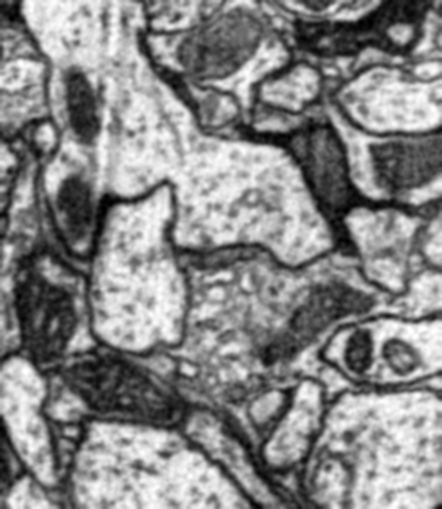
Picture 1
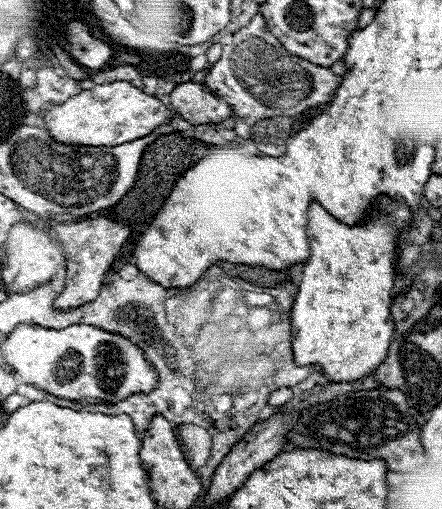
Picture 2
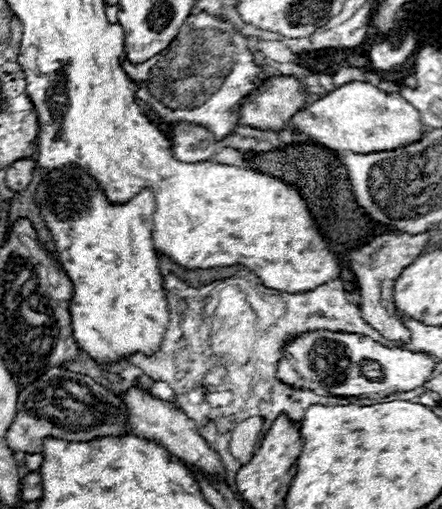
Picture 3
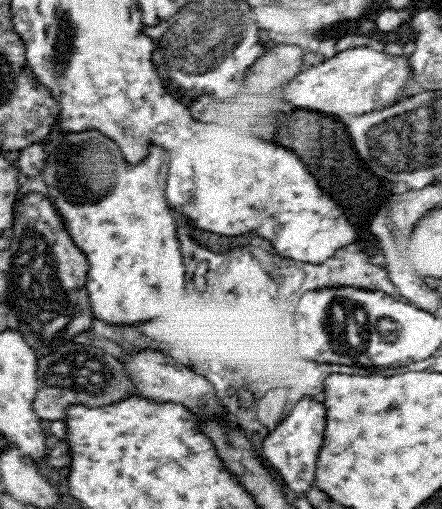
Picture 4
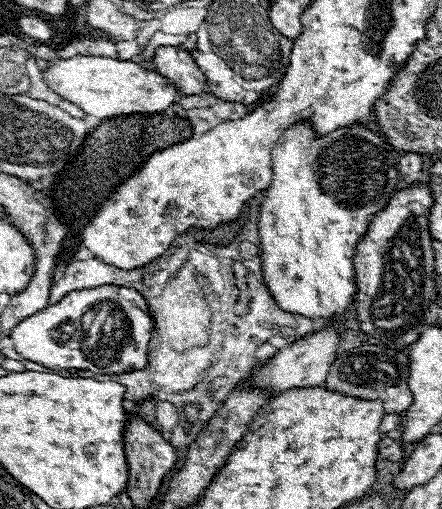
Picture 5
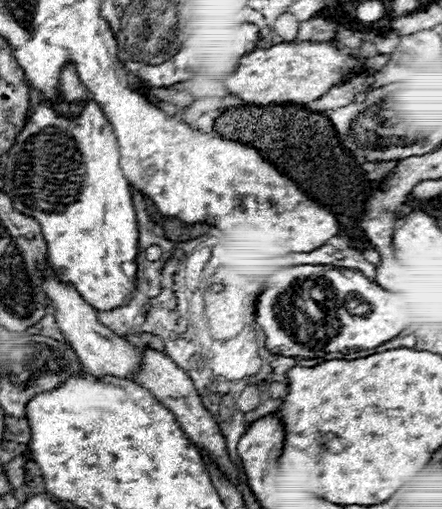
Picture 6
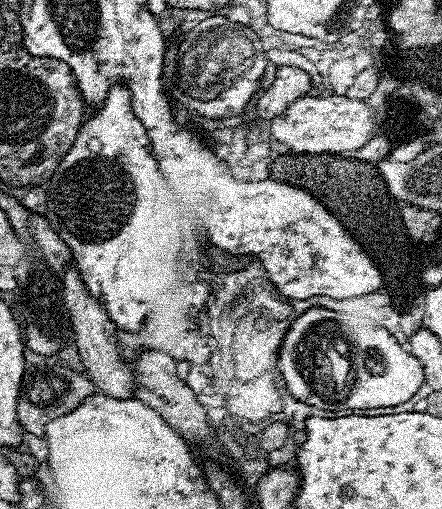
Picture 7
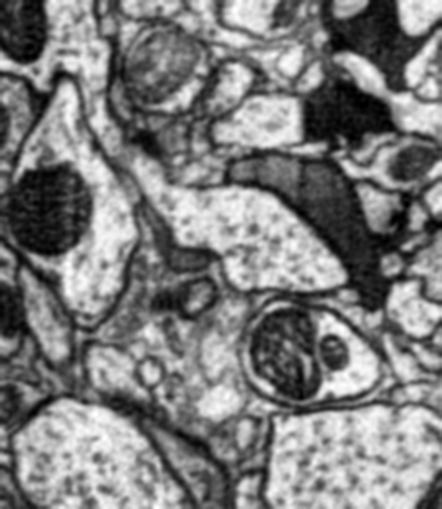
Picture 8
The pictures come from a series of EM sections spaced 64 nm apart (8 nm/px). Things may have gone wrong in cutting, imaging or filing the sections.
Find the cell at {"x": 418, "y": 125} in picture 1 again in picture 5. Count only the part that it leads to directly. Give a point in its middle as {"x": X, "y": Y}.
{"x": 104, "y": 88}

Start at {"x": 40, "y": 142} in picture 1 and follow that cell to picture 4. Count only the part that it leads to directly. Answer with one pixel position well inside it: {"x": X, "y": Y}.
{"x": 32, "y": 161}

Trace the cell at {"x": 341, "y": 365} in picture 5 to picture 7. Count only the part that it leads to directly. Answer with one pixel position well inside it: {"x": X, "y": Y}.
{"x": 47, "y": 393}

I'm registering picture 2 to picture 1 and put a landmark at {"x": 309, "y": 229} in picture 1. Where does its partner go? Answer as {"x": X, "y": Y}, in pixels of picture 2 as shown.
{"x": 168, "y": 238}

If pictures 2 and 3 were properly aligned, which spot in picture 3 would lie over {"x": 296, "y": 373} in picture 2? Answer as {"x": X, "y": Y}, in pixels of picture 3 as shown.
{"x": 155, "y": 370}

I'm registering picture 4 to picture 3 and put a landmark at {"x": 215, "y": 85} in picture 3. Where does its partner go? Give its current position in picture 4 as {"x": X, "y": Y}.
{"x": 227, "y": 52}

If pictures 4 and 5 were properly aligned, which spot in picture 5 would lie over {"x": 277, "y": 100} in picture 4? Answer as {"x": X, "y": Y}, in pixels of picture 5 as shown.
{"x": 173, "y": 102}

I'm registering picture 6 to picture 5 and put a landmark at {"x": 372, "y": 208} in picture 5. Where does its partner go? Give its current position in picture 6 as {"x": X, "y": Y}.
{"x": 32, "y": 209}

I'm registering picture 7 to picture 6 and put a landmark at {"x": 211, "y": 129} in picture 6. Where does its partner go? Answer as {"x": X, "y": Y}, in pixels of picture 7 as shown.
{"x": 264, "y": 169}

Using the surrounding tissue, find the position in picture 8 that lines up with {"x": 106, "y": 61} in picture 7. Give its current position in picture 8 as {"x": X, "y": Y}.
{"x": 53, "y": 71}

